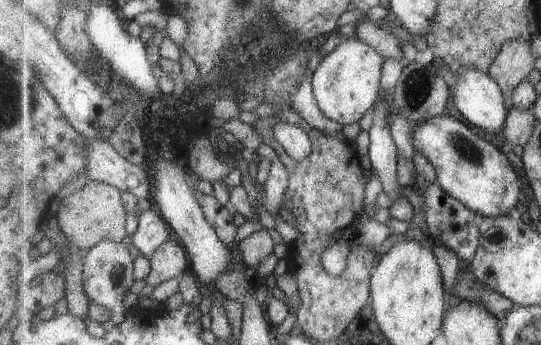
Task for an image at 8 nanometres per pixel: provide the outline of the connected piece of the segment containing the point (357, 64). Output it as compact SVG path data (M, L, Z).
M356 35L350 39L343 38L340 44L320 62L312 75L312 92L323 115L331 122L336 121L342 126L359 123L359 120L378 103L384 65L385 58Z

